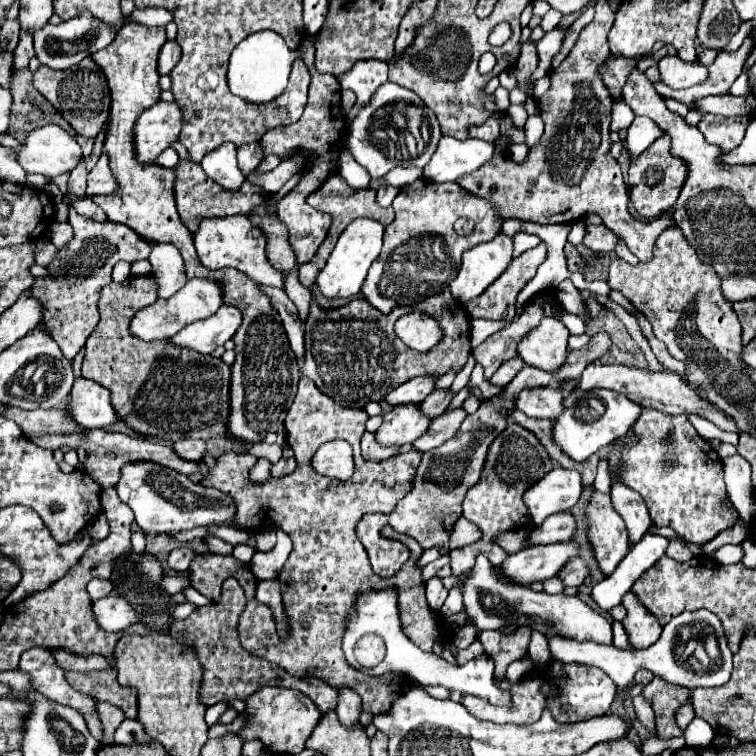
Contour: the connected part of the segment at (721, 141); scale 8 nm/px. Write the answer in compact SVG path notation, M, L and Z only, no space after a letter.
M706 114L702 118L702 126L698 126L698 130L704 134L708 144L716 144L724 152L728 152L728 150L736 148L742 142L748 122L750 122L748 116L724 118L724 116Z

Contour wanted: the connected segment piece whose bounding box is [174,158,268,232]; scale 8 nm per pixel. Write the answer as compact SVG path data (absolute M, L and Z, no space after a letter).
M178 160L178 164L174 166L174 198L176 198L176 208L178 214L184 222L186 228L190 228L192 232L196 230L198 222L206 216L232 216L232 214L248 214L252 208L260 206L264 202L264 198L268 196L268 192L256 184L244 182L238 190L230 192L224 190L220 184L216 184L214 180L206 178L206 174L202 174L200 164L192 164L188 160Z

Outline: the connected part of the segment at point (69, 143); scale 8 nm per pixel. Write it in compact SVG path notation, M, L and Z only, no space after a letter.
M50 124L36 128L26 136L22 148L16 150L16 160L28 174L56 178L70 172L70 168L82 160L82 152L66 130Z

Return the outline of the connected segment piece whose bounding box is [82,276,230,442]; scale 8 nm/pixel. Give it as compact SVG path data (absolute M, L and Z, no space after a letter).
M152 276L128 278L122 284L110 282L102 288L98 310L100 322L86 342L82 376L110 390L110 402L118 418L138 434L156 436L168 442L182 438L226 438L230 366L220 358L190 354L170 342L142 342L130 338L128 324L134 314L158 300Z

